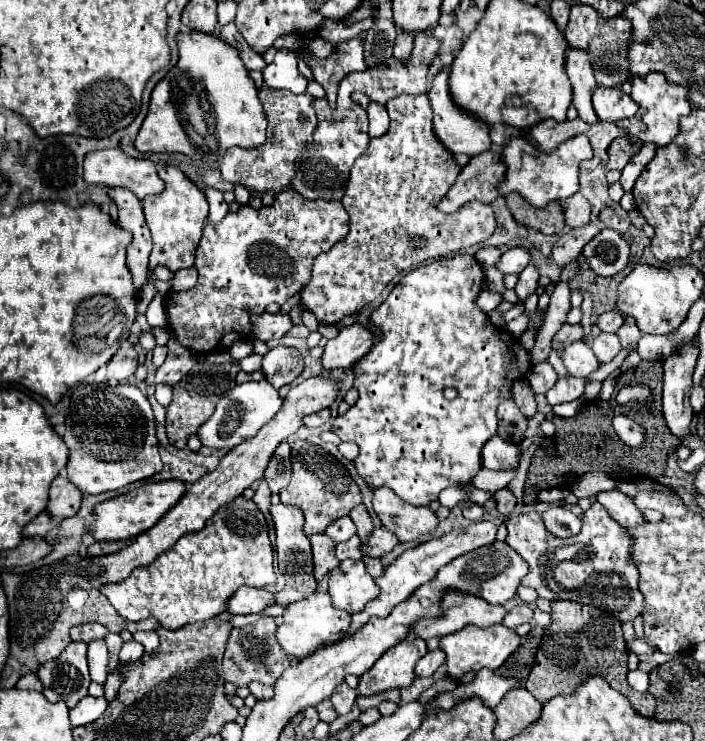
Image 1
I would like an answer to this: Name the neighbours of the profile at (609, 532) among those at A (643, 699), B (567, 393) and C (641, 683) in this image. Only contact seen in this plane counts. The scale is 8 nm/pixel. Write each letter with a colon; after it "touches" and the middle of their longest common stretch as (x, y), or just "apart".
A: touches (590, 604)
B: apart
C: apart

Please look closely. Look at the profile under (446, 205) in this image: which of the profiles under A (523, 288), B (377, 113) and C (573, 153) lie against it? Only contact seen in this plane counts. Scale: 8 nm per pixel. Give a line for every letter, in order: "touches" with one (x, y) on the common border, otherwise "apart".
A: apart
B: apart
C: touches (504, 174)

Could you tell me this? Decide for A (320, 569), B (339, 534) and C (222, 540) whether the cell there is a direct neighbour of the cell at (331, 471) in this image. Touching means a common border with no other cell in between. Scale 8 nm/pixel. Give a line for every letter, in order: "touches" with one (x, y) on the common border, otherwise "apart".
A: touches (317, 533)
B: touches (334, 520)
C: apart

